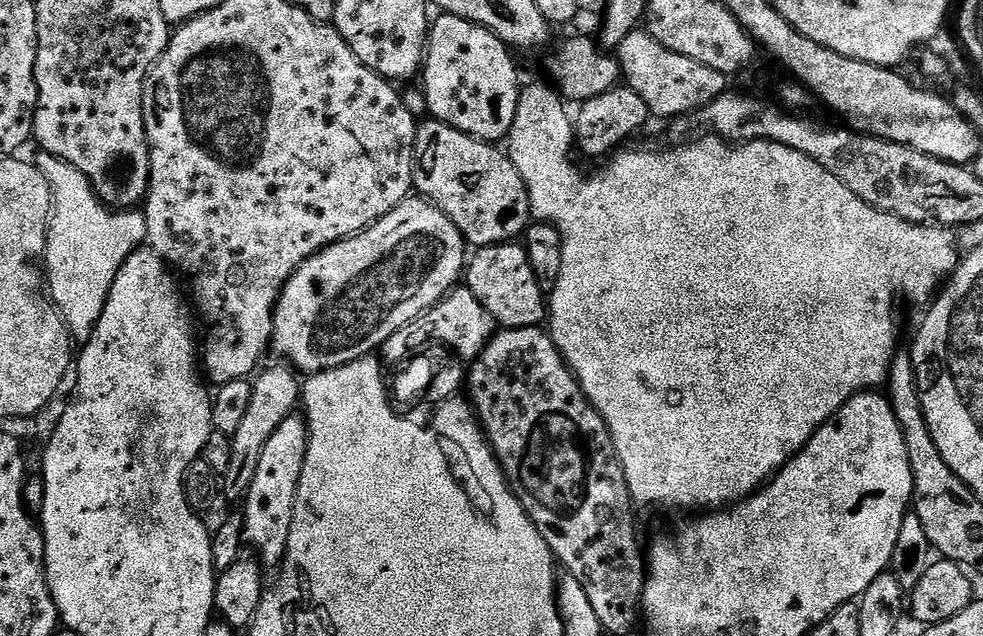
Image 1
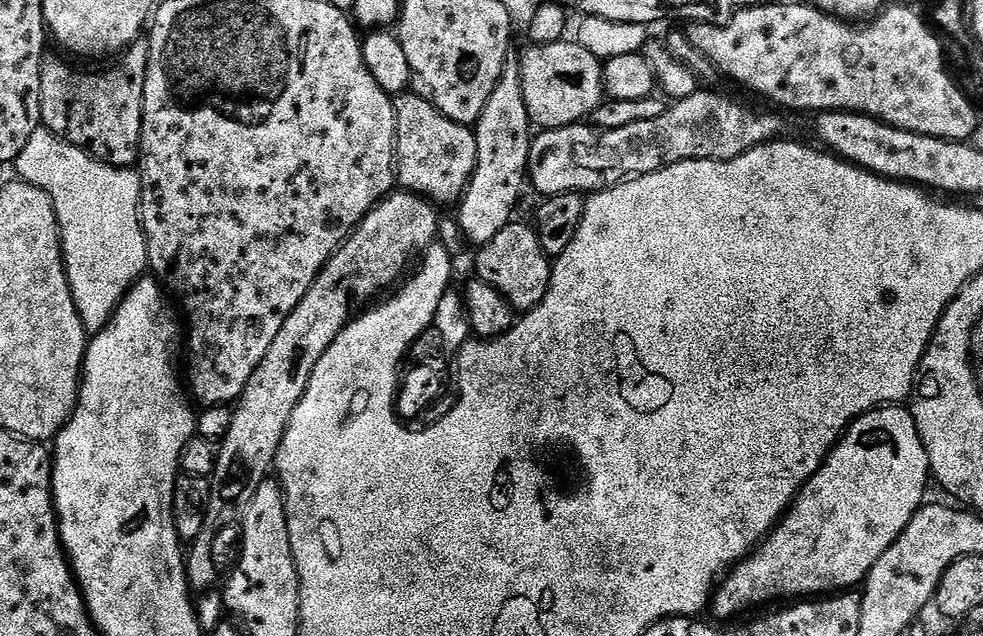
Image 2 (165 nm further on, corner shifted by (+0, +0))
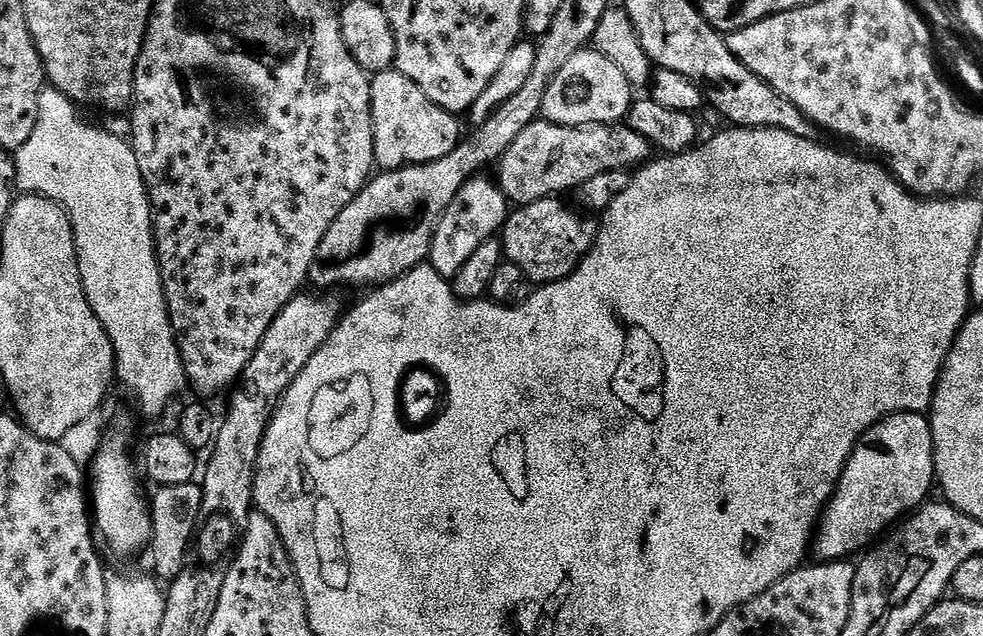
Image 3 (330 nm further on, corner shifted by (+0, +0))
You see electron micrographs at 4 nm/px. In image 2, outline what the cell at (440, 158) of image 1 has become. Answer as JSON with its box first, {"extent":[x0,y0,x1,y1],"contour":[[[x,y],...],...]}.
{"extent":[396,90,478,206],"contour":[[[409,90],[397,97],[396,105],[396,179],[405,192],[415,192],[417,196],[432,201],[437,206],[455,205],[468,189],[474,166],[478,162],[478,142],[476,133],[469,125],[459,124],[446,118],[430,102]]]}

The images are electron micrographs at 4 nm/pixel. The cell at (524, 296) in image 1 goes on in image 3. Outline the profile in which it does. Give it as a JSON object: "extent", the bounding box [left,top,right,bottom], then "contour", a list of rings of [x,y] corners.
{"extent":[502,198,601,286],"contour":[[[549,198],[533,204],[521,204],[515,210],[509,211],[508,220],[502,229],[502,243],[507,263],[519,266],[522,274],[526,274],[526,278],[530,278],[536,286],[553,284],[571,276],[574,269],[586,258],[586,254],[594,246],[596,236],[601,230],[601,225],[597,221],[595,224],[594,221],[587,220],[587,218],[592,219],[587,215],[584,217],[571,212],[560,200],[563,199]]]}

